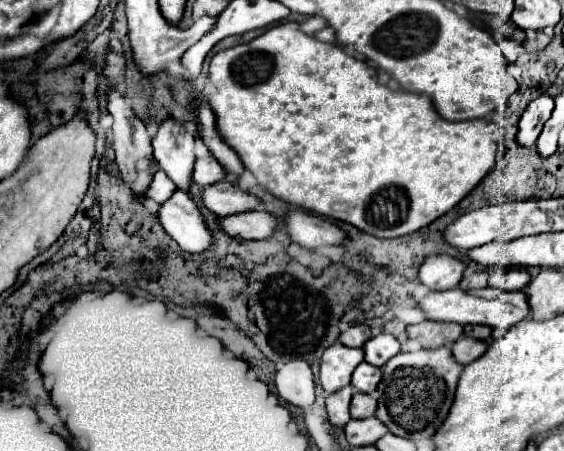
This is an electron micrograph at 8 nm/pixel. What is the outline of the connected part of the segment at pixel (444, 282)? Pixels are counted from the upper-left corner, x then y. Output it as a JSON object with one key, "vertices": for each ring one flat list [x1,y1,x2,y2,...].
{"vertices":[[430,256,420,266,420,282,428,290,450,290,462,280,464,262,452,256]]}

